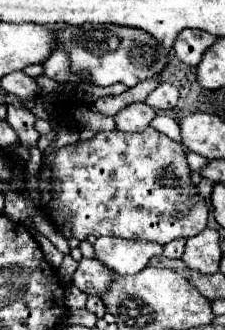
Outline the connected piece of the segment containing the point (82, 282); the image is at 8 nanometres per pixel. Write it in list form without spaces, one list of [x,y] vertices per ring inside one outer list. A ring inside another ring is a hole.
[[[83,259],[79,263],[77,273],[73,275],[73,285],[77,285],[87,295],[103,297],[105,291],[109,291],[109,285],[113,283],[113,277],[115,277],[115,273],[109,271],[105,265],[101,265],[101,261]]]

